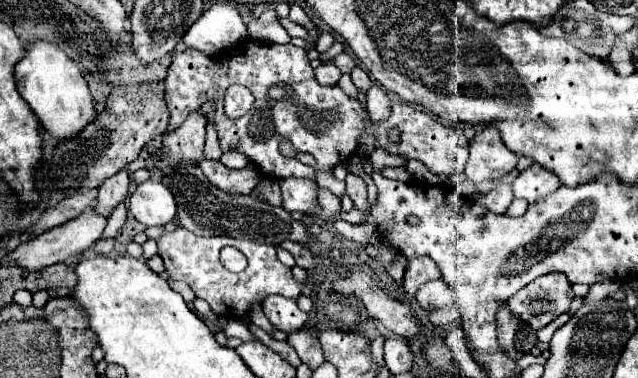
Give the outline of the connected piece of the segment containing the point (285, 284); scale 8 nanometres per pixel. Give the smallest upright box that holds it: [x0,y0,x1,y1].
[156,226,301,320]

